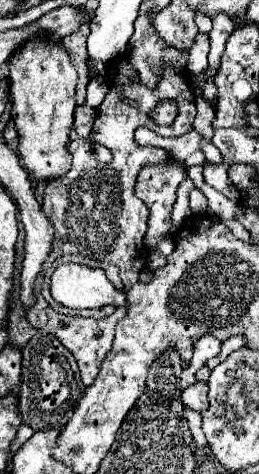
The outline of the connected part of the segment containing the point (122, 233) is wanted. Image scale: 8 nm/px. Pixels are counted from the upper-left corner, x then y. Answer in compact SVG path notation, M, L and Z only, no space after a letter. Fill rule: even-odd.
M117 56L115 60L111 60L109 78L113 86L99 108L99 116L95 120L95 128L91 136L75 138L69 144L69 152L73 156L71 170L65 176L47 182L45 186L43 214L55 228L55 240L53 240L53 249L43 263L43 271L64 254L81 254L83 258L89 258L95 262L115 264L123 280L124 288L121 294L125 296L129 288L135 282L139 282L139 274L147 264L147 250L143 246L143 236L147 232L149 212L143 200L135 196L133 186L139 170L145 164L157 164L157 162L169 160L169 154L163 148L139 146L133 140L133 132L139 124L149 124L151 130L163 132L163 136L179 136L189 132L195 118L195 96L191 92L189 82L183 78L183 74L175 72L173 68L165 70L163 80L159 82L159 90L149 90L141 86L139 76L135 68L131 68L127 56ZM125 88L139 88L139 90L125 90ZM159 100L177 102L177 110L179 110L177 120L167 128L155 128L155 122L149 120ZM93 146L107 148L113 154L111 162L107 164L99 162L95 158Z

